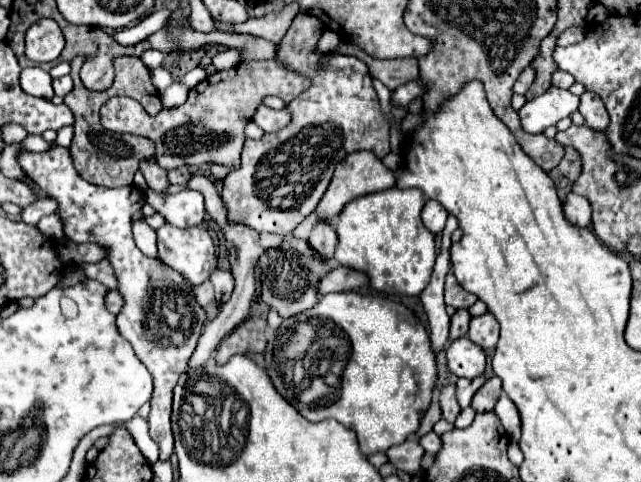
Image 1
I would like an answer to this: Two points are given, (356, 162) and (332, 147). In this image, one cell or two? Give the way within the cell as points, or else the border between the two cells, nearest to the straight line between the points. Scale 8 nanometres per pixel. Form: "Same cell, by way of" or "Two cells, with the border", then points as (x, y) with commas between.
Two cells, with the border (313, 213), (326, 192), (327, 184), (332, 180), (336, 165), (341, 163), (350, 153), (363, 150), (371, 151), (378, 159), (382, 160)

